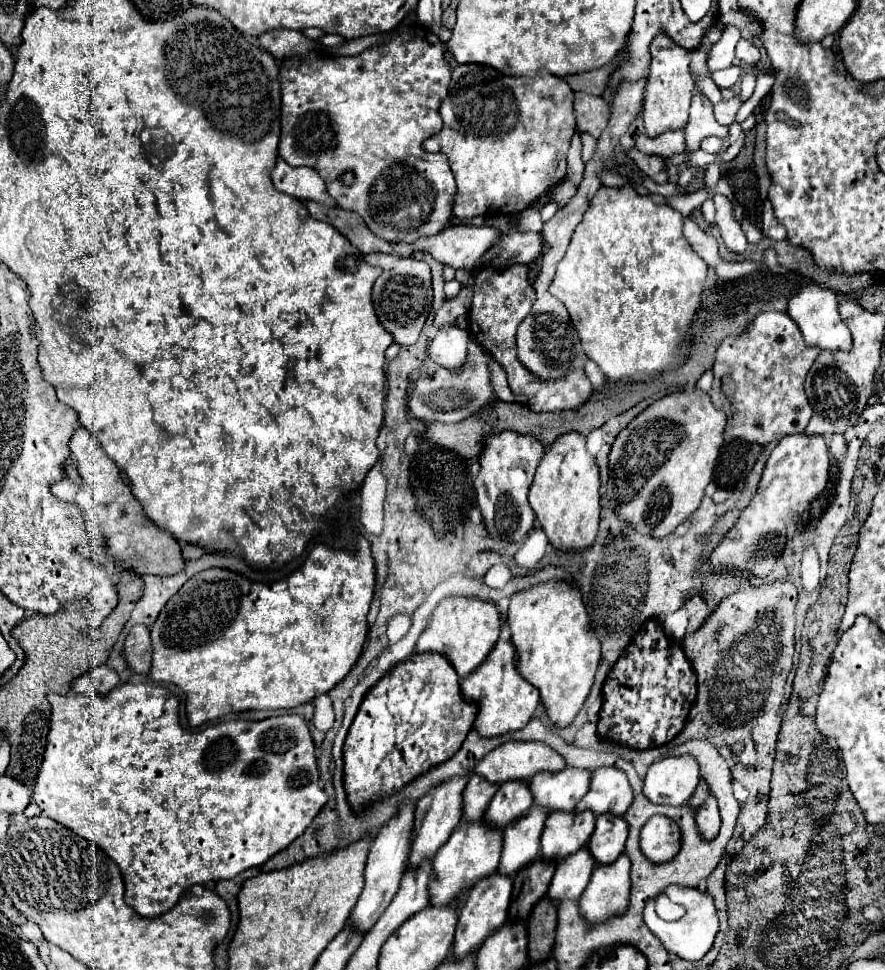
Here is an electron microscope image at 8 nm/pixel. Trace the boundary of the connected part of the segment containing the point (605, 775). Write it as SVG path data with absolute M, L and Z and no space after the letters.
M611 765L611 767L595 769L591 789L585 797L581 797L575 811L593 809L595 815L609 811L623 815L631 803L633 803L633 789L627 781L625 771Z

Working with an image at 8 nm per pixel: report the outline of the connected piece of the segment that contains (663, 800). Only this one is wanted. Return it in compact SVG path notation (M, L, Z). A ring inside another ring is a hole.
M693 755L663 757L649 765L643 793L659 805L683 805L699 783L699 763Z

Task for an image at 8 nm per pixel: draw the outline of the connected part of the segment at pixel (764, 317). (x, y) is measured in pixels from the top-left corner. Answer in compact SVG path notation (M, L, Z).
M783 311L761 313L741 335L727 337L717 347L715 379L709 391L713 405L727 413L725 435L767 445L785 435L803 433L811 419L803 381L817 355L819 349L803 341L797 323Z

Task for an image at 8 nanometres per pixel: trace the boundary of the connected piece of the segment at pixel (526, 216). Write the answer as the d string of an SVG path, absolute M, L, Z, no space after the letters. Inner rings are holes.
M537 207L525 209L525 213L519 213L519 229L521 229L521 233L525 233L525 231L539 233L541 227L543 227L543 221L541 221L541 215L539 215Z

